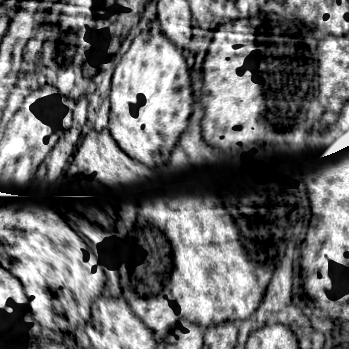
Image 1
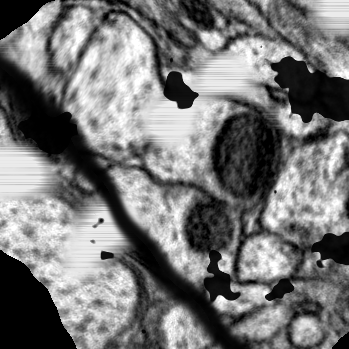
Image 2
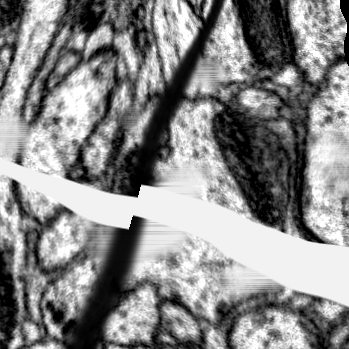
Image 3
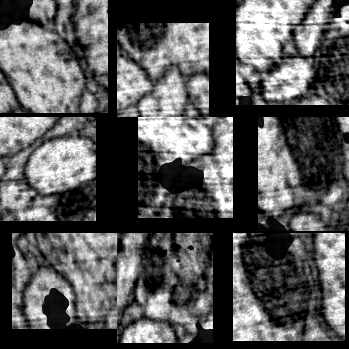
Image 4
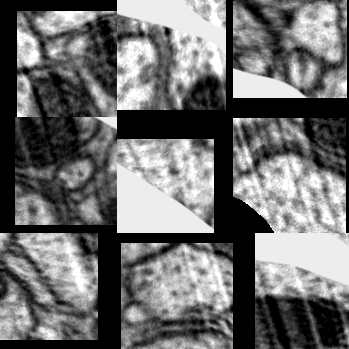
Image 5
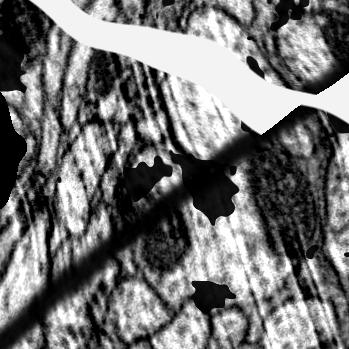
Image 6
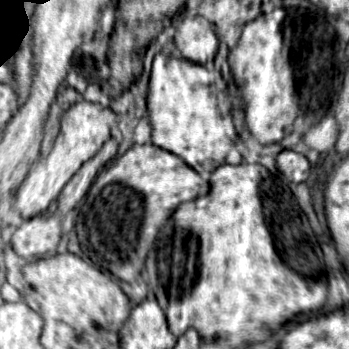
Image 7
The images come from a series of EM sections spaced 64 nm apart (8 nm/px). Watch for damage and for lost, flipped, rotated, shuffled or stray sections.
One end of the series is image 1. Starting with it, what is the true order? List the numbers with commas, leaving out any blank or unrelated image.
1, 6, 2, 4, 3, 5, 7

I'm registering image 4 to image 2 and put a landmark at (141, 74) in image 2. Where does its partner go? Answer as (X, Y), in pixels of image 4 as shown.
(22, 78)

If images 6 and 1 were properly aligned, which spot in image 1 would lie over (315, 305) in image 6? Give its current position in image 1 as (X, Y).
(285, 333)

